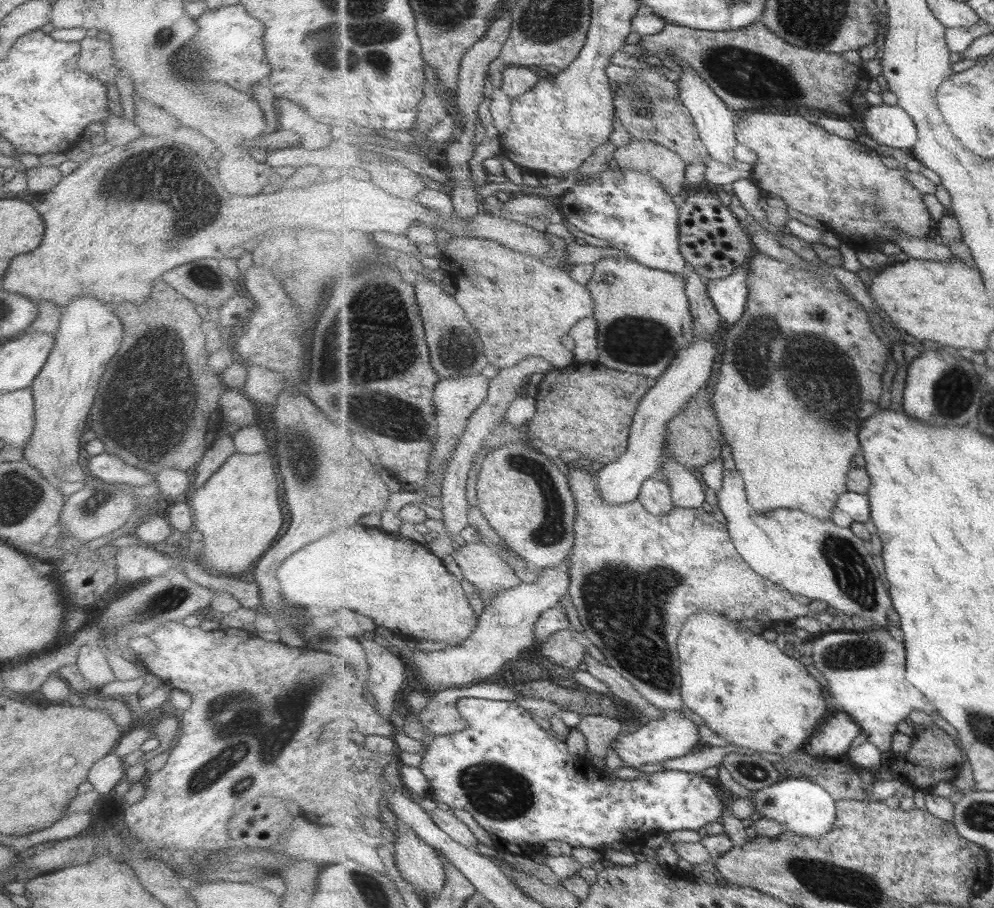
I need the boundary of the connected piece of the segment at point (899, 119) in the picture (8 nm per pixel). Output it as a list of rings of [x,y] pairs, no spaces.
[[[884,103],[870,107],[864,123],[859,127],[864,138],[873,144],[891,146],[894,149],[913,149],[919,142],[919,127],[901,105]]]

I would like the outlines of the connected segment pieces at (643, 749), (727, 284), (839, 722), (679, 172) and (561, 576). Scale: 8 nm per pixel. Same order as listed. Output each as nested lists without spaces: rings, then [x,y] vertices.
[[[662,710],[664,717],[657,718],[656,722],[643,726],[636,732],[622,734],[614,740],[611,746],[611,752],[617,752],[620,758],[624,760],[625,766],[631,766],[638,769],[643,768],[646,764],[662,764],[666,760],[674,760],[674,758],[682,758],[692,751],[700,748],[704,741],[701,738],[699,726],[690,718],[686,718],[680,712],[670,712]]]
[[[748,264],[741,266],[732,276],[718,280],[707,280],[710,296],[716,308],[725,318],[727,327],[739,323],[747,310],[751,296],[748,284]]]
[[[848,711],[835,712],[816,731],[805,751],[813,756],[847,756],[854,740],[862,734],[863,728]]]
[[[633,137],[630,144],[617,149],[615,158],[622,169],[646,171],[655,176],[678,199],[688,188],[687,170],[690,164],[679,152],[653,140]]]
[[[572,560],[554,569],[543,570],[541,579],[536,584],[523,582],[517,588],[501,592],[491,604],[486,605],[473,635],[456,647],[441,651],[419,651],[410,647],[411,652],[405,659],[420,668],[420,674],[432,690],[468,687],[490,680],[504,668],[508,660],[518,658],[532,644],[538,645],[535,626],[544,611],[560,605],[562,596],[569,595],[572,576],[570,570]]]

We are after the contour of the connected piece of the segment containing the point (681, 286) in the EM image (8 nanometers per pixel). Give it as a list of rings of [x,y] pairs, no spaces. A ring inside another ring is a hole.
[[[608,257],[595,264],[588,288],[595,297],[595,317],[599,320],[599,339],[602,364],[622,372],[660,378],[675,363],[679,351],[688,348],[696,336],[695,315],[688,296],[688,274],[650,268],[631,258]]]

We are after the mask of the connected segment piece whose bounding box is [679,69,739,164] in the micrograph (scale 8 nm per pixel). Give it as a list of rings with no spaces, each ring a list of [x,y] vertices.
[[[681,70],[680,92],[683,103],[692,111],[696,124],[714,159],[732,164],[736,160],[736,146],[739,140],[736,134],[737,124],[735,110],[731,109],[724,99],[703,77],[692,77],[692,72]]]

